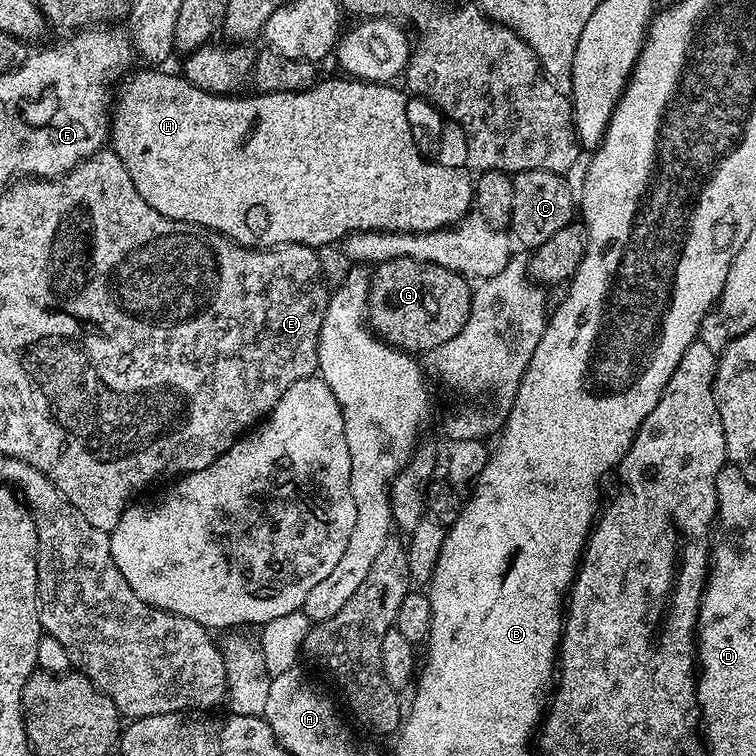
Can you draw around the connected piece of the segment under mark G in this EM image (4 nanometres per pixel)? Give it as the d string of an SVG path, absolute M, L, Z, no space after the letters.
M394 258L388 260L388 268L380 276L371 276L371 284L376 287L376 305L370 309L370 328L385 344L409 354L436 350L436 284L432 284L432 265L420 268L414 258Z

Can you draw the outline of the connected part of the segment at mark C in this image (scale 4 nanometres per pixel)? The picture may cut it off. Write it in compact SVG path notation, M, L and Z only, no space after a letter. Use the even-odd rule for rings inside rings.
M540 169L520 171L513 175L511 202L511 237L521 243L523 249L535 250L549 240L550 236L560 234L572 216L576 214L576 196L563 175Z

